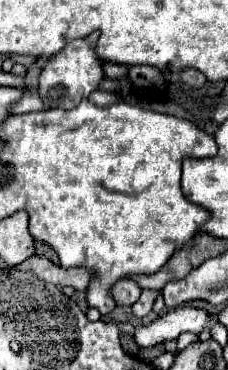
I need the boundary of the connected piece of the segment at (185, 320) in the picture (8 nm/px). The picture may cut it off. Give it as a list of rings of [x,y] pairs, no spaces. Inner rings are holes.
[[[176,308],[168,310],[149,326],[138,327],[134,340],[138,346],[151,348],[166,341],[176,340],[180,334],[200,334],[208,328],[208,312],[202,308]]]

